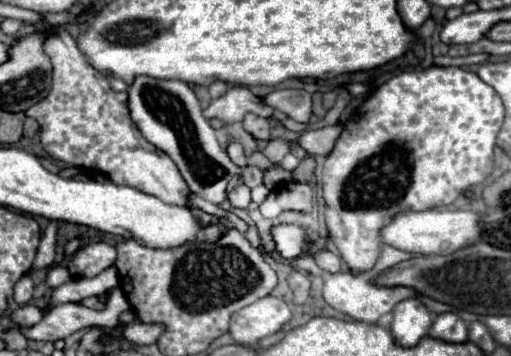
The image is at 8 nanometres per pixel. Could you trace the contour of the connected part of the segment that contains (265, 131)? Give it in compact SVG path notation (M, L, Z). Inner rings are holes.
M247 114L243 120L243 128L255 138L255 140L271 140L271 126L267 118L261 118L257 114Z

